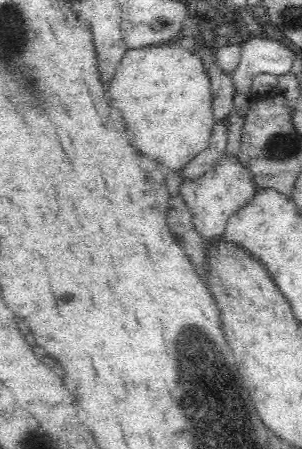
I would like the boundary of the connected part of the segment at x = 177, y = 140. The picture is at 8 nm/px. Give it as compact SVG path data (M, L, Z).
M173 38L169 43L166 46L158 44L129 49L109 88L109 102L121 110L123 118L127 120L127 128L135 136L135 148L155 157L164 171L181 170L193 157L205 150L216 122L212 112L210 79L201 56L186 41L179 43Z

